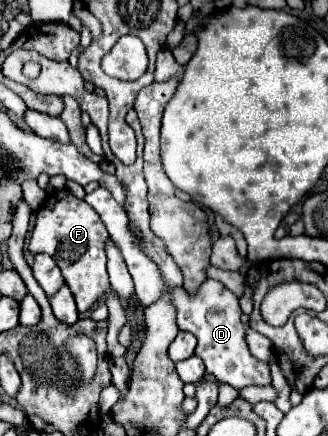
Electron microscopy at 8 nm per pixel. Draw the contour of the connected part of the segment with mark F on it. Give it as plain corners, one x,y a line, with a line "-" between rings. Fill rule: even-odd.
60,190
50,194
50,198
38,208
36,224
30,234
28,250
32,254
46,252
60,266
68,288
76,298
78,312
88,312
108,290
108,272
106,272
106,256
104,256
104,240
108,240
108,230
104,222
84,200
76,198
68,190

